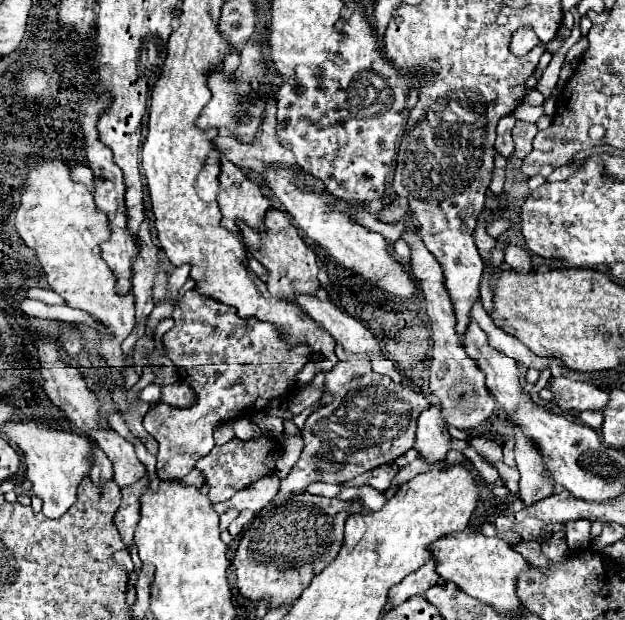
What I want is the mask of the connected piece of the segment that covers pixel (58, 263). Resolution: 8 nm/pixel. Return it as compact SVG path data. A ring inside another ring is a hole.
M42 162L38 164L34 170L30 170L30 174L26 176L26 184L24 190L26 194L22 194L24 198L20 198L20 208L16 212L16 230L20 234L20 238L26 242L26 246L34 248L46 280L50 284L50 288L60 294L68 306L72 308L80 308L88 314L92 314L94 318L98 318L112 334L114 340L108 338L100 338L100 344L96 346L96 350L106 358L108 366L122 372L126 366L132 366L132 356L124 356L120 350L120 344L124 342L124 338L132 332L134 328L134 296L120 296L114 292L114 284L116 284L116 276L114 272L108 268L108 264L102 260L102 250L100 244L110 236L110 228L108 228L108 218L106 214L102 214L96 206L94 206L94 198L92 194L86 190L86 186L74 182L70 178L70 170L58 162Z

